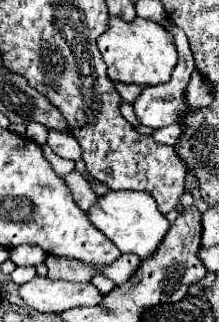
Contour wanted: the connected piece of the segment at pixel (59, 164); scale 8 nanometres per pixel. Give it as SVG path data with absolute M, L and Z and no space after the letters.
M42 145L42 149L44 149L44 157L52 163L54 171L56 171L58 175L68 175L68 173L74 171L74 163L72 163L72 161L64 161L64 159L58 157L48 145Z

